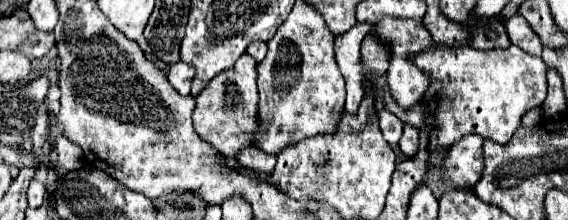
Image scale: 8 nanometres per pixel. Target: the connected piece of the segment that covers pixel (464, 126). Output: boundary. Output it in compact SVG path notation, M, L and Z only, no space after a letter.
M432 45L422 53L408 57L418 69L430 77L430 87L424 97L410 109L400 107L390 95L386 75L374 75L376 95L382 99L384 107L392 111L404 123L418 129L430 125L438 131L440 145L452 145L468 133L476 133L484 139L496 143L506 143L520 127L520 119L526 111L542 105L546 99L546 65L540 57L530 57L530 53L510 45L508 49L478 51L470 45L466 47L446 47Z

